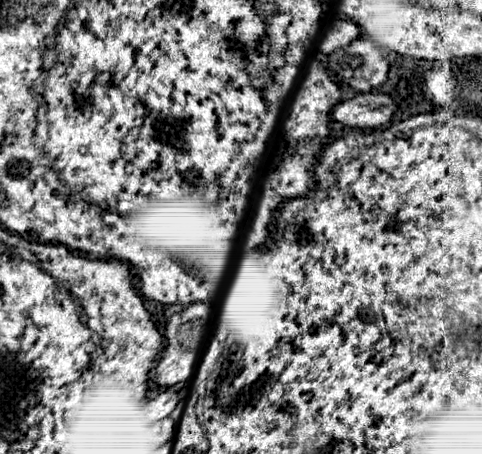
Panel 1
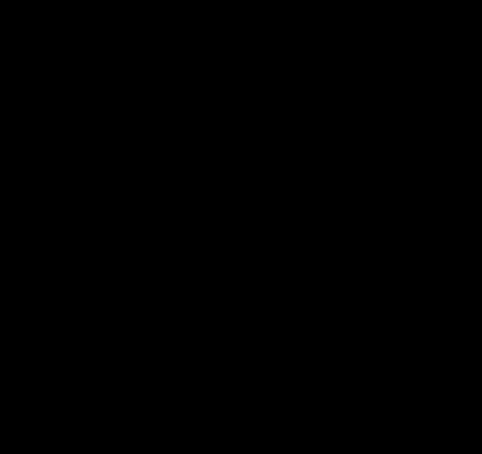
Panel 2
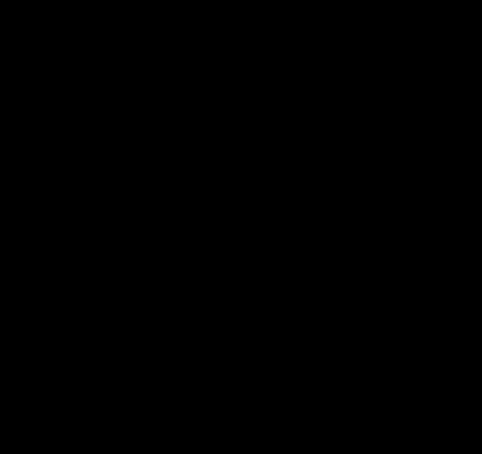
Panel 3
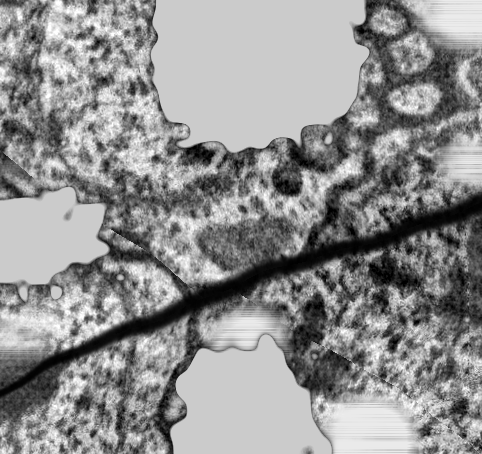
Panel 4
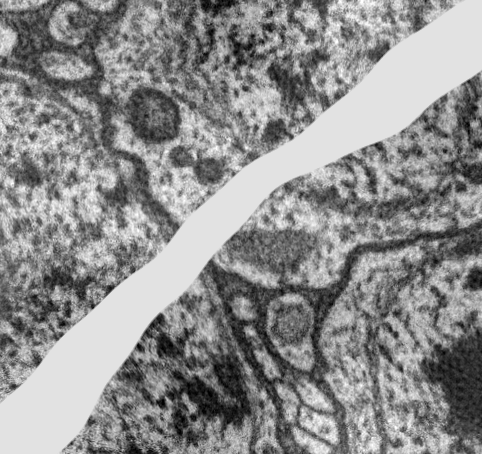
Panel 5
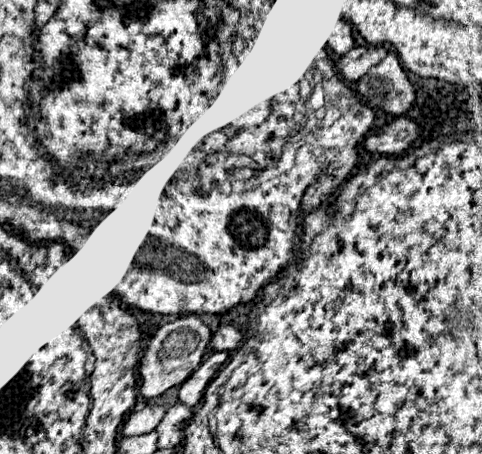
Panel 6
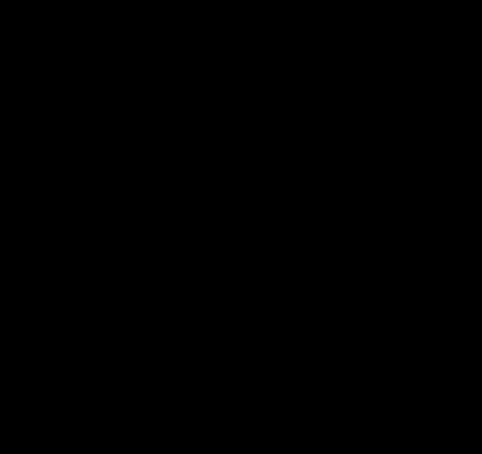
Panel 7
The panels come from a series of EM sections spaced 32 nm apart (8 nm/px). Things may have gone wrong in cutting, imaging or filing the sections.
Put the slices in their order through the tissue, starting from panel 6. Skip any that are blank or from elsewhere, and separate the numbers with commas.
6, 1, 5, 4

